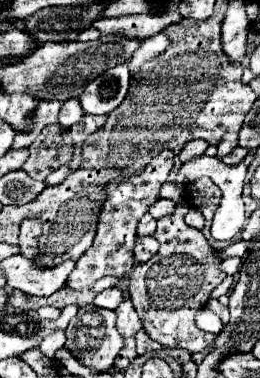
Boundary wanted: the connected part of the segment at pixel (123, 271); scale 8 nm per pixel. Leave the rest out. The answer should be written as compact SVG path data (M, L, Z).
M165 149L150 163L147 163L147 167L141 175L123 177L119 181L111 181L111 183L105 185L105 203L103 203L101 213L99 213L95 241L89 247L89 251L75 263L75 269L71 271L65 287L83 289L83 287L93 285L97 279L101 279L105 275L127 277L131 273L131 269L135 265L133 245L135 245L135 239L137 239L137 233L135 233L137 223L143 217L143 213L159 199L159 189L167 181L173 165L173 151Z

